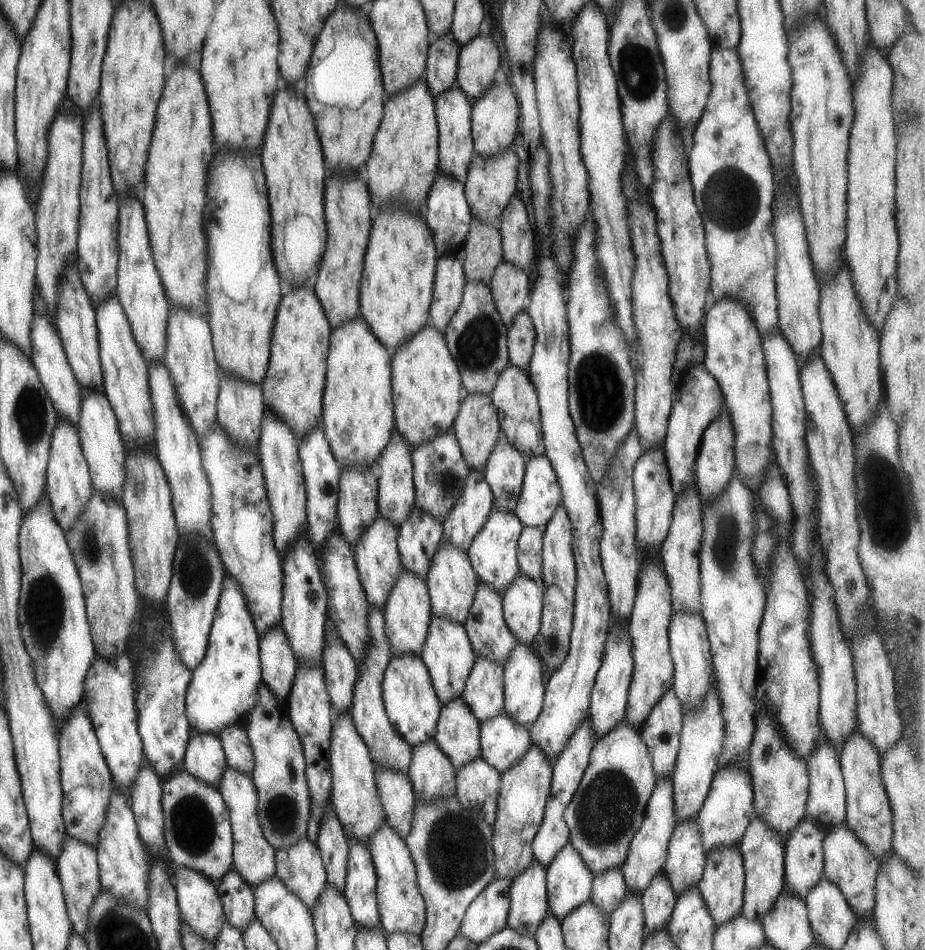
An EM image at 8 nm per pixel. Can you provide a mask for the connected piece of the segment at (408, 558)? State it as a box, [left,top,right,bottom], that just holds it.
[396,506,442,580]

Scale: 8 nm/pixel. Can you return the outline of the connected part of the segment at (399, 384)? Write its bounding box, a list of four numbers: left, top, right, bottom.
[390,325,467,449]

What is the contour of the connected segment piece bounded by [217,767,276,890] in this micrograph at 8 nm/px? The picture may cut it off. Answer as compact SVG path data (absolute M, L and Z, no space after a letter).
M225 767L219 778L218 791L225 803L232 834L232 869L249 884L251 890L263 880L275 873L274 850L269 842L263 838L263 832L257 822L257 795L255 786L251 782L252 776L247 772L237 772L233 768Z

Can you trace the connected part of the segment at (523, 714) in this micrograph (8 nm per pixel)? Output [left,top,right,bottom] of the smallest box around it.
[502,638,544,727]

